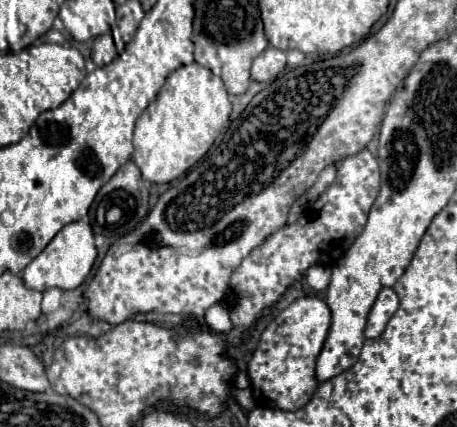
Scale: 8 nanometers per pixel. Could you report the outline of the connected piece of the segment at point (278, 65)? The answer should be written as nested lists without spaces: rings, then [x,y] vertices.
[[[266,47],[252,63],[252,79],[260,83],[274,81],[286,67],[286,53],[274,47]]]

